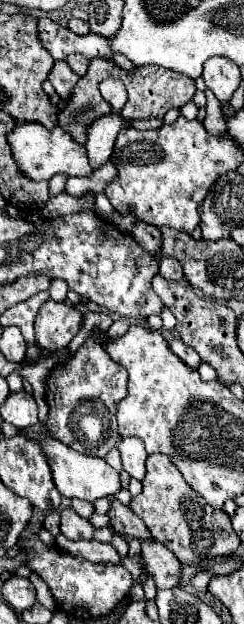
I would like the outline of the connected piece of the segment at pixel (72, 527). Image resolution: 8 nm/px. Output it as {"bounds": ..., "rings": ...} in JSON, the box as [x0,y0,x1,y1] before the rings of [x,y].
{"bounds":[60,508,108,542],"rings":[[[64,508],[64,510],[62,510],[60,530],[62,530],[62,534],[64,534],[68,540],[92,538],[92,540],[108,542],[108,540],[104,538],[104,532],[108,532],[108,530],[98,530],[98,528],[94,528],[88,520],[80,518],[72,508]]]}

